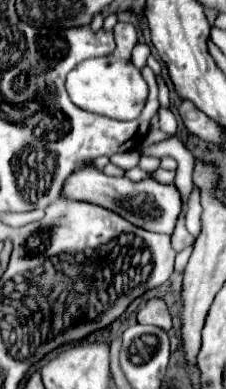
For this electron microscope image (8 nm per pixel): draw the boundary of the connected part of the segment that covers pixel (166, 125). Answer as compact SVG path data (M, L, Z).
M159 109L159 125L161 125L161 131L167 133L167 135L175 135L177 133L177 121L173 117L171 111L165 111L165 109Z

